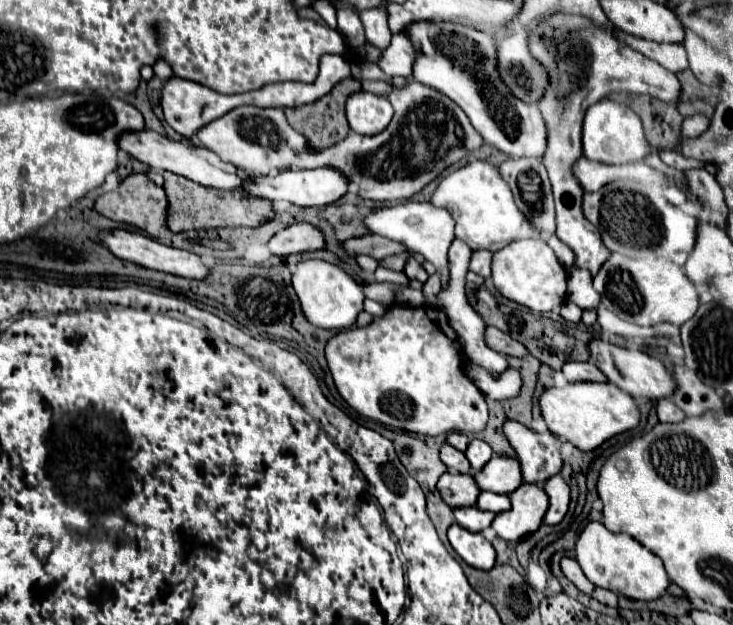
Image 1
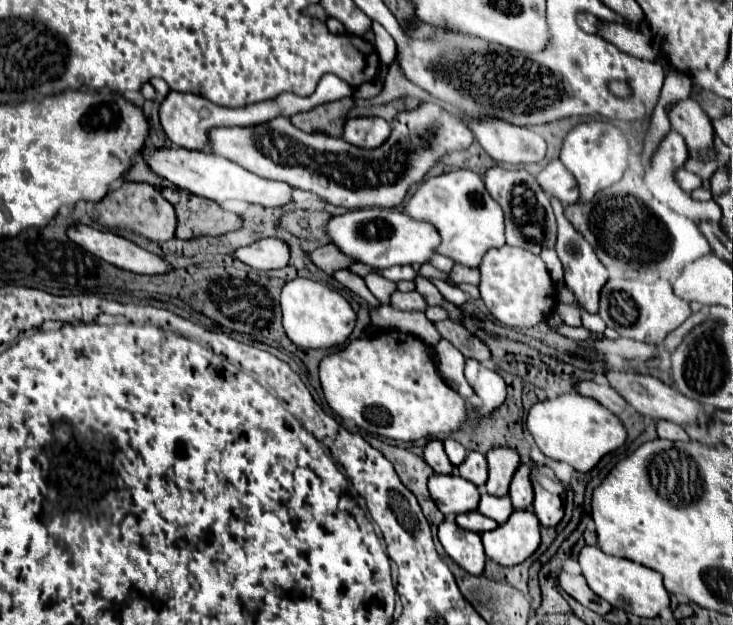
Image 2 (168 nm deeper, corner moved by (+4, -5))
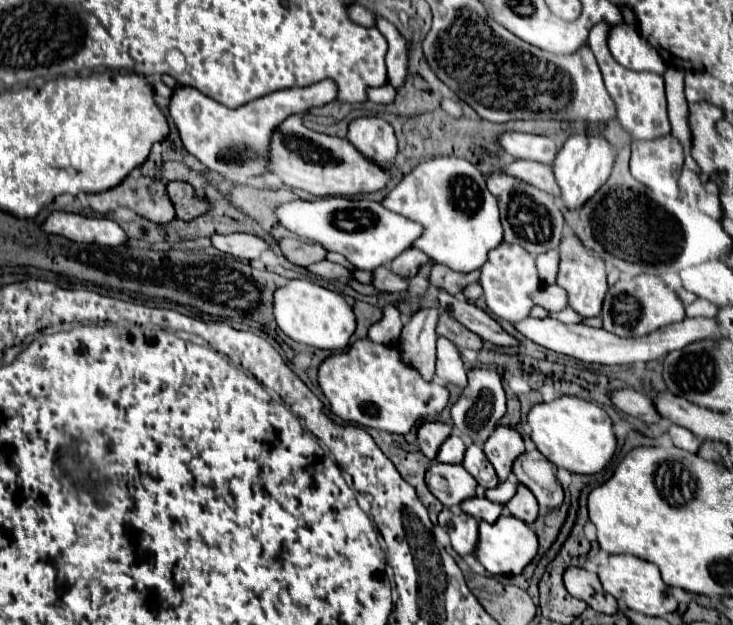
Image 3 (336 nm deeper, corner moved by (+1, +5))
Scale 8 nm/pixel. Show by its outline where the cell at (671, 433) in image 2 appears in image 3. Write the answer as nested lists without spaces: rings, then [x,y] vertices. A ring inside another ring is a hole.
[[[671,424],[671,428],[669,428],[669,436],[671,436],[671,440],[673,440],[675,446],[681,446],[681,448],[691,450],[691,452],[697,452],[697,450],[699,450],[699,444],[701,444],[699,438],[697,438],[693,432],[685,430],[683,426]]]

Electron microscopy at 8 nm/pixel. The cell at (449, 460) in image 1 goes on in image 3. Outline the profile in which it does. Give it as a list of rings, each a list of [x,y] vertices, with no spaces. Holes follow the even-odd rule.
[[[425,422],[425,424],[421,424],[419,426],[419,432],[417,432],[421,452],[431,462],[435,462],[437,450],[449,438],[449,434],[451,434],[451,426],[449,424],[443,424],[443,422]]]

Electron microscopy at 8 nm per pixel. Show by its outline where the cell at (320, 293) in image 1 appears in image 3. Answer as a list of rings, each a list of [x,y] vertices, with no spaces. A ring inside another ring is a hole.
[[[293,278],[275,290],[275,320],[295,342],[323,350],[343,350],[357,326],[353,308],[339,292],[327,290],[305,278]]]

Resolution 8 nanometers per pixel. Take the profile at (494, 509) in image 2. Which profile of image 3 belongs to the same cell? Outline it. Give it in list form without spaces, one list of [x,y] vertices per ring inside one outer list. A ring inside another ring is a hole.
[[[511,476],[511,478],[507,478],[505,482],[497,484],[495,488],[485,490],[485,498],[489,498],[491,502],[497,502],[497,504],[501,504],[501,506],[505,506],[505,504],[515,496],[515,490],[517,490],[517,478]]]

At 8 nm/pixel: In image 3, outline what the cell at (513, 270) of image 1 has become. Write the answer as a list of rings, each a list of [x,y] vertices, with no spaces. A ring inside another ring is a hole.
[[[501,242],[501,246],[489,252],[485,266],[481,268],[481,286],[485,292],[485,300],[489,310],[509,322],[521,322],[521,318],[529,316],[533,302],[533,292],[541,288],[541,278],[535,266],[535,258],[529,252],[521,250],[521,246],[513,246],[509,242]]]

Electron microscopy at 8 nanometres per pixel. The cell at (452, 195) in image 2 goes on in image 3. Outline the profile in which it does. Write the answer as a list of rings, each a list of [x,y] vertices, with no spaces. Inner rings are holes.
[[[439,156],[421,162],[389,192],[383,206],[423,224],[425,234],[413,246],[457,272],[479,270],[487,252],[503,240],[497,198],[489,194],[483,174],[463,158]]]

